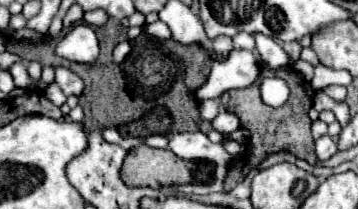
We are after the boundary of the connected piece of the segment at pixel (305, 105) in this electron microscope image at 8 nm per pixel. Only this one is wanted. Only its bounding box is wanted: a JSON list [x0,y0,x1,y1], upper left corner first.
[220,68,318,190]

